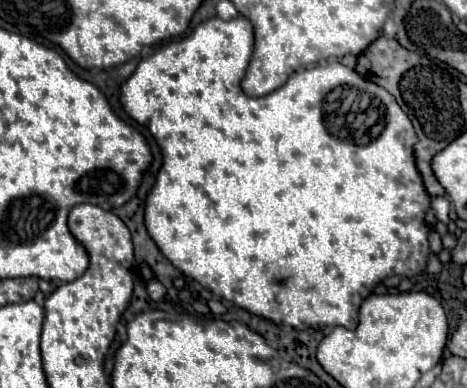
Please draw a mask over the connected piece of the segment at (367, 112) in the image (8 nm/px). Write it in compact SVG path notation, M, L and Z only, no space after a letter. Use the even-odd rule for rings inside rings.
M219 17L207 19L193 29L187 37L175 39L155 51L151 57L143 59L135 73L121 87L123 109L143 127L151 131L163 151L163 167L157 181L147 195L145 205L145 225L161 253L187 277L199 281L211 293L235 301L237 307L273 321L277 325L291 325L295 329L323 329L323 327L345 327L355 331L359 319L359 305L371 295L371 289L385 277L417 277L427 267L429 257L429 227L425 223L425 213L431 205L419 169L415 165L413 147L417 143L417 133L411 119L399 107L395 97L383 87L363 79L355 69L343 63L317 65L309 69L295 71L279 91L263 97L247 97L241 89L241 79L245 75L253 53L253 25L245 17L235 17L223 21Z

